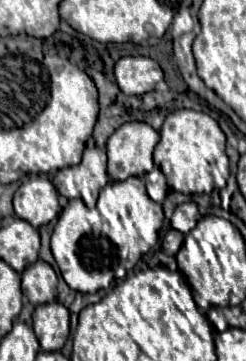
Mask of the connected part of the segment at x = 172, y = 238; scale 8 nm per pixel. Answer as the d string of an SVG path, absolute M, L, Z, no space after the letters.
M170 229L170 231L166 233L166 237L162 239L162 249L164 249L164 253L166 253L166 255L176 255L178 249L180 249L180 245L182 245L182 241L184 241L184 233L180 233L180 231L176 231L176 229Z

